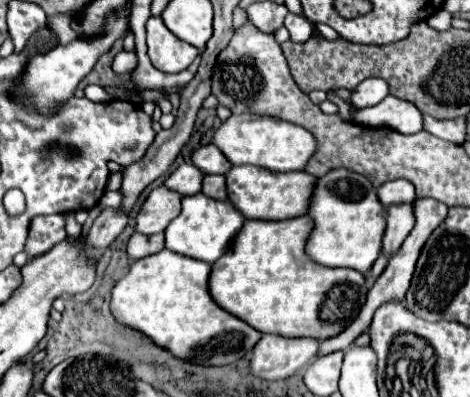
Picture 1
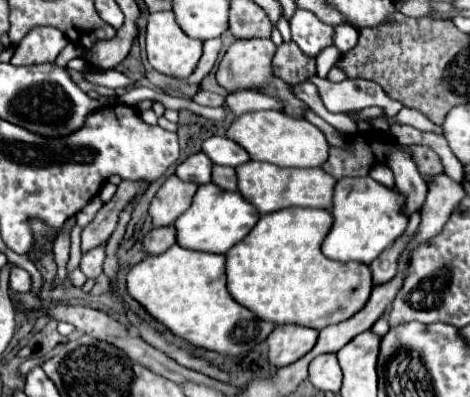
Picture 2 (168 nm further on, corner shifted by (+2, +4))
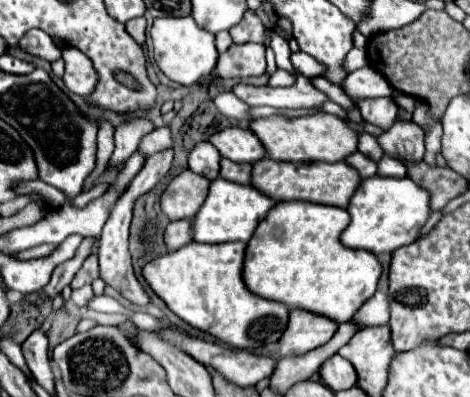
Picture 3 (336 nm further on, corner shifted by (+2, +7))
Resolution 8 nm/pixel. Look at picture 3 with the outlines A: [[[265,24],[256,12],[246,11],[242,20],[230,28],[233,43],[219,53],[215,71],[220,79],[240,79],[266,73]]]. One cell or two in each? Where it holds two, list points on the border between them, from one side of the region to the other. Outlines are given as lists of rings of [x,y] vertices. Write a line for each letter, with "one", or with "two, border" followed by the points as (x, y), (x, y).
A: two, border (233, 43), (248, 42), (262, 43)

